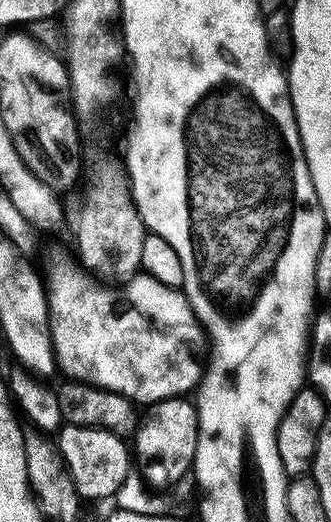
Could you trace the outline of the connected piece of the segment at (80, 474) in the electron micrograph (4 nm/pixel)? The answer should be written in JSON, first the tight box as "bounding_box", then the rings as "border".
{"bounding_box":[55,425,131,503],"border":[[[91,425],[60,426],[56,434],[55,444],[61,450],[61,457],[65,460],[71,479],[77,488],[77,496],[82,499],[90,497],[94,503],[106,497],[112,497],[119,491],[121,484],[131,472],[131,449],[125,446],[120,436],[106,429],[94,429]]]}

